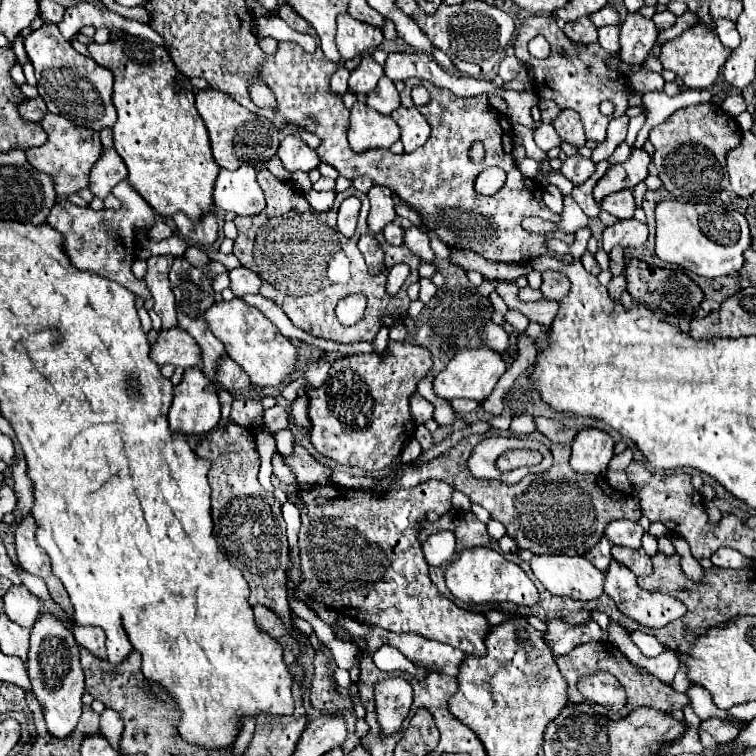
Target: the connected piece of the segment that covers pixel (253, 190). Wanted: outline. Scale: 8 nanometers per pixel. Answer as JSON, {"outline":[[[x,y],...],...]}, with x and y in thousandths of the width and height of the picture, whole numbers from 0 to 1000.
{"outline":[[[331,217],[304,228],[291,222],[280,254],[286,280],[310,280],[315,286],[339,286],[352,275],[347,249],[339,241],[339,225]]]}

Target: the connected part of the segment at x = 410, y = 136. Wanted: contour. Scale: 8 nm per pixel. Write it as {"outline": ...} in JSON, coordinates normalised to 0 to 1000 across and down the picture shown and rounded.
{"outline":[[[529,140],[516,153],[521,156],[521,161],[532,172],[532,183],[529,185],[534,188],[534,198],[537,201],[545,201],[545,198],[556,196],[566,185],[569,167],[566,167],[563,156],[553,148],[550,140],[545,140],[545,143]]]}

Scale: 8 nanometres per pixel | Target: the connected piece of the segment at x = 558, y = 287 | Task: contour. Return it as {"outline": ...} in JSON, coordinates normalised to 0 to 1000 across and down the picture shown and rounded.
{"outline":[[[722,357],[717,360],[720,365],[720,392],[725,397],[743,397],[743,392],[749,392],[749,386],[754,384],[754,373],[746,362],[741,360],[730,360],[730,357]]]}

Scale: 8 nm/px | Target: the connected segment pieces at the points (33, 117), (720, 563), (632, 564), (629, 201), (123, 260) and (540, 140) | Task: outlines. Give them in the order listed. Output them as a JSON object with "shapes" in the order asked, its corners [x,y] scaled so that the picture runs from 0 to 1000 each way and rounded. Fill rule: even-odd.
{"shapes":[[[[37,130],[37,132],[29,132],[24,138],[24,151],[32,156],[32,159],[40,159],[40,161],[53,161],[56,159],[56,151],[61,151],[61,138],[56,130]]],[[[954,725],[940,737],[942,745],[947,750],[984,753],[992,751],[993,741],[967,725]]],[[[810,722],[810,738],[817,741],[820,746],[831,749],[844,765],[862,759],[862,738],[849,725],[833,728],[833,725],[823,725],[823,722]]],[[[823,251],[823,254],[815,254],[815,257],[810,257],[802,267],[796,267],[794,272],[796,272],[802,280],[812,283],[817,291],[836,288],[836,286],[839,286],[839,278],[841,278],[836,251]]],[[[161,238],[148,251],[148,257],[161,267],[159,278],[124,280],[122,275],[106,275],[90,265],[79,265],[66,278],[61,294],[82,310],[85,333],[103,357],[116,357],[130,365],[146,368],[146,370],[156,373],[159,378],[169,381],[175,389],[188,392],[193,397],[193,394],[198,394],[198,386],[193,386],[193,376],[188,376],[188,370],[177,368],[172,352],[180,344],[180,315],[177,315],[180,302],[201,302],[204,299],[204,278],[172,246],[169,238]]],[[[717,164],[717,167],[706,175],[706,188],[709,188],[709,193],[712,193],[714,198],[720,198],[720,201],[725,201],[725,198],[730,198],[730,196],[735,196],[735,193],[743,190],[741,180],[733,175],[733,169],[730,169],[728,164]]]]}

